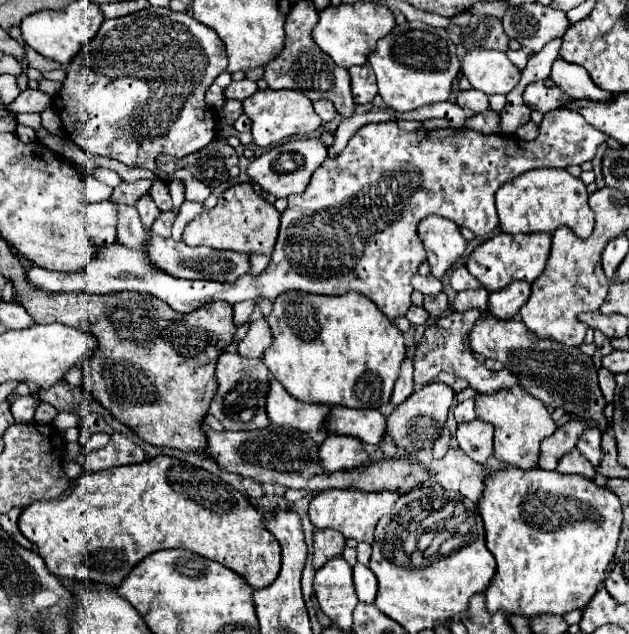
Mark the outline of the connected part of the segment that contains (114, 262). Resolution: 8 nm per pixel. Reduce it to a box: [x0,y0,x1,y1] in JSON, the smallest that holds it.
[28,109,608,321]

